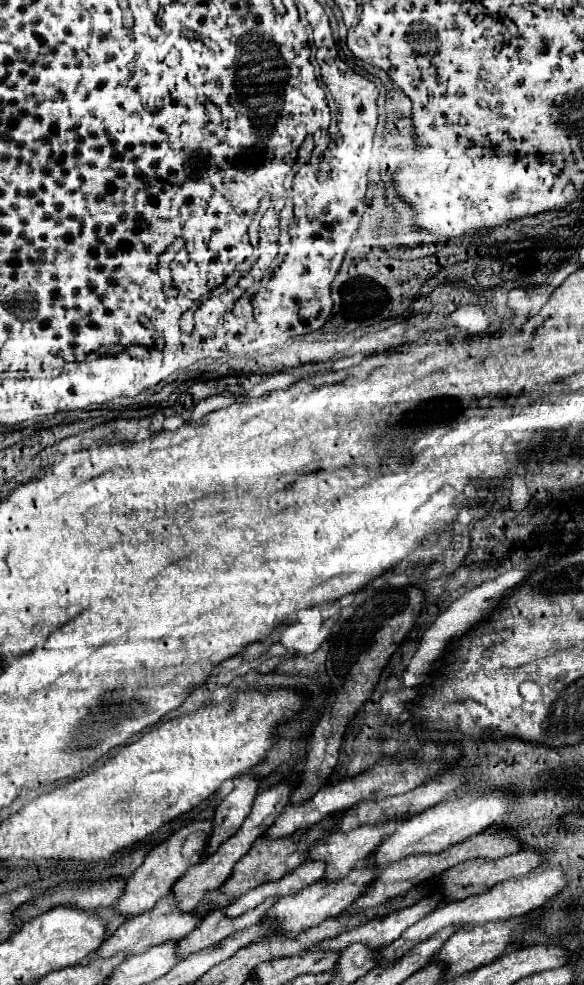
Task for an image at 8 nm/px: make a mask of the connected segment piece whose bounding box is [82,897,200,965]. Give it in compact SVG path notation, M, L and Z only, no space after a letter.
M164 897L164 899L160 899L160 903L156 903L156 907L152 911L132 917L122 927L118 927L114 935L108 935L104 939L104 943L82 961L82 965L88 965L92 959L110 959L120 953L124 953L128 957L140 955L150 947L166 943L168 939L180 939L180 935L188 935L188 931L192 931L192 927L196 927L196 923L200 923L200 919L196 919L194 915L180 915L180 911L172 911L172 899Z

